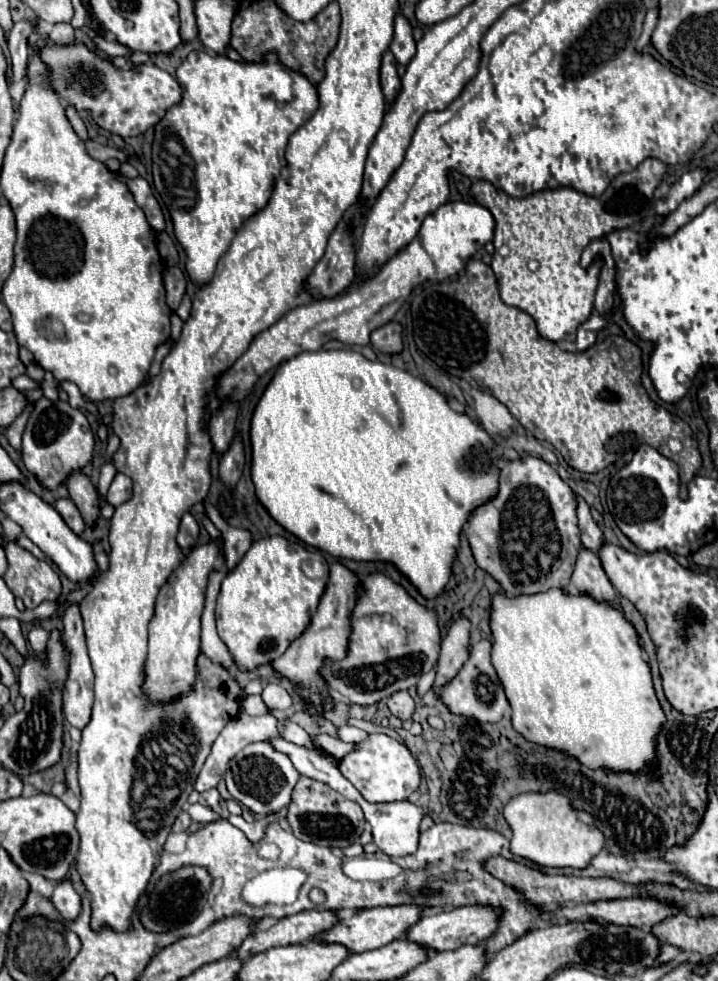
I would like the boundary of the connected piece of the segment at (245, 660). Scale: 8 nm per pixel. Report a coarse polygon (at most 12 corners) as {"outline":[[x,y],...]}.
{"outline":[[255,541],[215,621],[239,671],[305,633],[329,578],[321,552]]}

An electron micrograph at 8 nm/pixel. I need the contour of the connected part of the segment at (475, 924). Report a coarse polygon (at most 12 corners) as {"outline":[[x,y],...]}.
{"outline":[[491,907],[423,913],[403,939],[427,951],[477,945],[495,931]]}

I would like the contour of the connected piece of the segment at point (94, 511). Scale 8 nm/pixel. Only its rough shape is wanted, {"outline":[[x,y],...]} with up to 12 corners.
{"outline":[[73,471],[65,485],[85,523],[99,517],[99,495],[91,479]]}

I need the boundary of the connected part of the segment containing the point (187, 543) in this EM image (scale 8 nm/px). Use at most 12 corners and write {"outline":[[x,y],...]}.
{"outline":[[191,513],[181,519],[177,543],[183,551],[199,539],[199,525]]}

